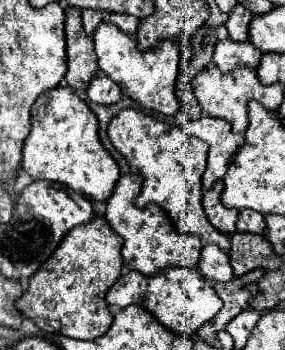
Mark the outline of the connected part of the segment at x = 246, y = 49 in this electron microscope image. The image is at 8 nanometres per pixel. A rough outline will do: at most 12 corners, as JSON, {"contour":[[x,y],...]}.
{"contour":[[219,40],[213,62],[221,72],[239,64],[257,68],[261,52],[251,42]]}

